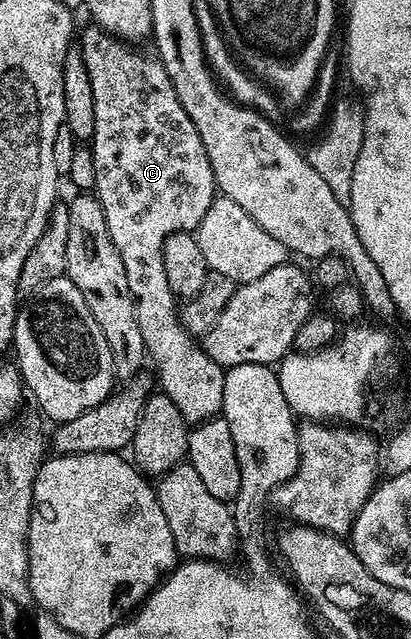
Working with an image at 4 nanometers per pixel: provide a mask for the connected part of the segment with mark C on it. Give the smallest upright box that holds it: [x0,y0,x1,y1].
[80,26,227,425]

